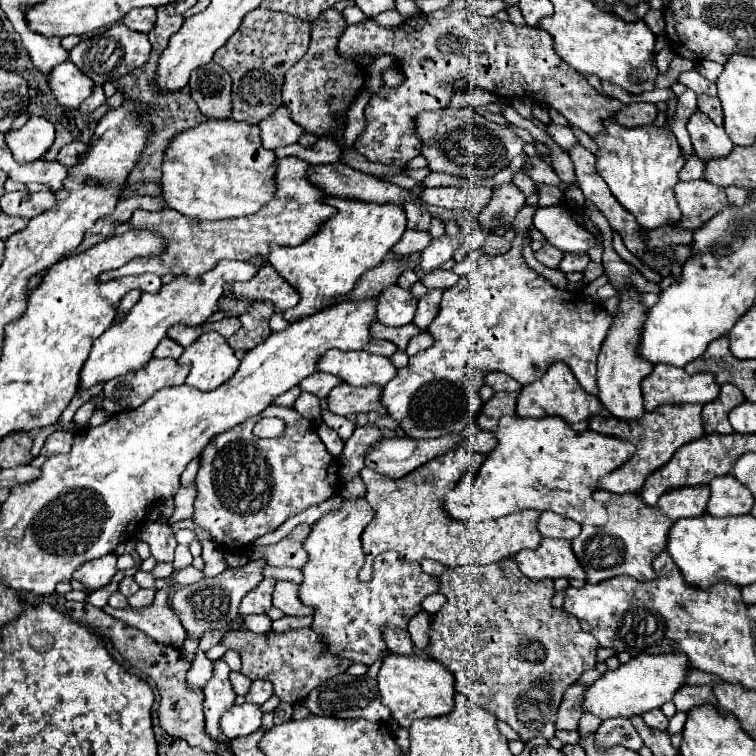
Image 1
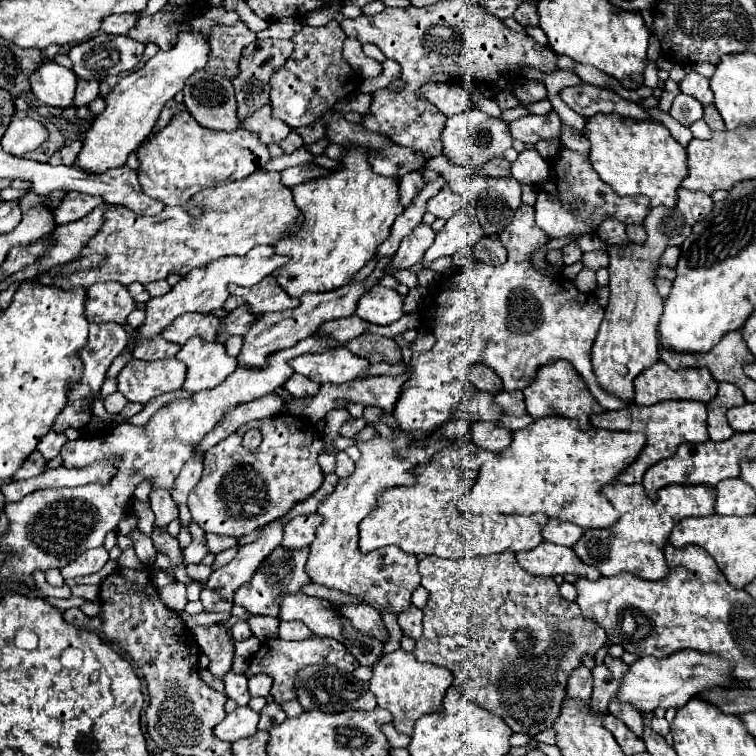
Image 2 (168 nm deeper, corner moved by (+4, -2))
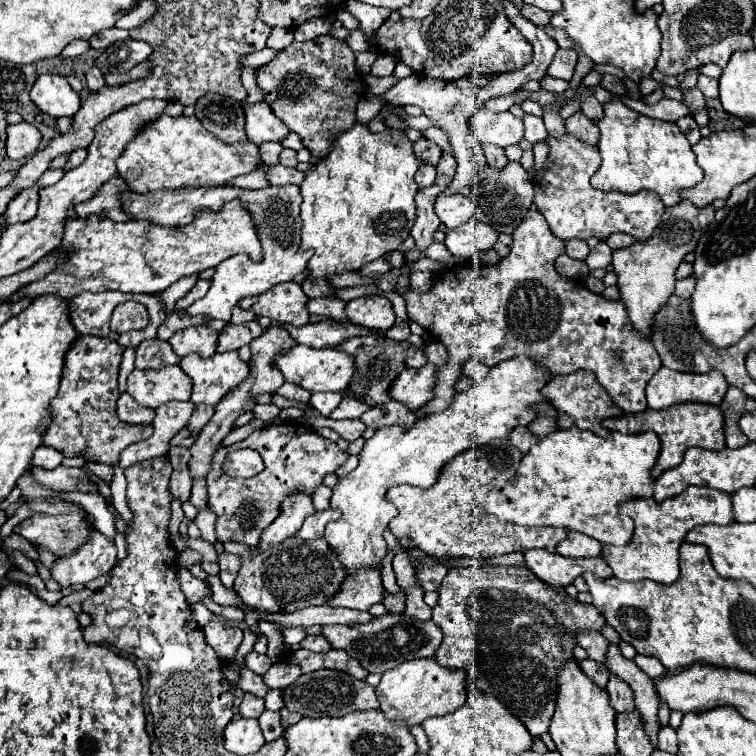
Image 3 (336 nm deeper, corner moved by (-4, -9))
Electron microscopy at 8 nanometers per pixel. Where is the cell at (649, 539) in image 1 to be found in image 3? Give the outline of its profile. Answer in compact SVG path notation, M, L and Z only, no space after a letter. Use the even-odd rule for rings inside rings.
M688 486L680 496L668 498L660 504L652 498L626 500L618 510L634 520L634 536L626 546L602 546L600 556L612 568L614 576L624 582L646 578L660 584L674 584L678 580L678 548L684 542L682 538L686 532L702 524L726 526L734 520L732 496L706 486Z

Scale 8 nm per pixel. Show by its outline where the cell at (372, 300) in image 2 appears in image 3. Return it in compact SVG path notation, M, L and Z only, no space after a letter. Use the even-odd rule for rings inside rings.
M378 294L362 296L348 302L346 316L352 324L360 324L366 328L382 330L382 332L392 328L396 322L392 302L386 296L378 296Z

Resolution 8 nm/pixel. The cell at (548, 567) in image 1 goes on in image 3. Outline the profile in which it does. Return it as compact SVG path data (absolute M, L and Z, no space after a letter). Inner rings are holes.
M528 550L524 552L526 566L550 586L568 586L574 578L582 576L584 572L594 572L600 578L610 578L612 570L602 558L566 558L560 554L550 554L544 550Z

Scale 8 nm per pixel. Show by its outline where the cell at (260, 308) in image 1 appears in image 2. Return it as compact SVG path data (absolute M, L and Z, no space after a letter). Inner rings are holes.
M244 305L242 309L234 309L234 311L230 311L224 319L222 319L222 327L220 327L220 331L218 331L218 335L216 335L216 341L226 341L228 337L232 337L232 335L244 335L250 327L252 327L252 323L254 323L256 319L254 319L254 315L250 313L250 309Z

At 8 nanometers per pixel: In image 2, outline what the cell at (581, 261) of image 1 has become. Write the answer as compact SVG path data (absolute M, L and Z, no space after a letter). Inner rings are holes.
M576 243L566 245L562 249L562 253L564 253L564 265L572 265L572 263L576 263L576 261L582 259L582 251L580 251L580 247Z

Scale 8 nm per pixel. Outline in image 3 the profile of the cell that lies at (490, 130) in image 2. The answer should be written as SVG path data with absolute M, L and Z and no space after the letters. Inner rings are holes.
M480 108L470 120L470 132L482 144L494 144L506 148L520 142L520 138L524 136L524 126L522 120L518 120L510 112L494 114L490 110Z

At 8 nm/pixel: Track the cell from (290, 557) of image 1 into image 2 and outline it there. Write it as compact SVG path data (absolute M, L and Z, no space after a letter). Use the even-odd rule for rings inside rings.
M318 513L312 515L298 515L284 525L284 541L286 549L304 549L314 541L316 527L322 523Z

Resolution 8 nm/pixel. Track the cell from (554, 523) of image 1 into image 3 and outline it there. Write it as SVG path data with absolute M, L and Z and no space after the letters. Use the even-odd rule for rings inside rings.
M568 532L566 540L558 544L558 554L574 558L592 558L599 556L602 544L594 538L588 538L582 532Z

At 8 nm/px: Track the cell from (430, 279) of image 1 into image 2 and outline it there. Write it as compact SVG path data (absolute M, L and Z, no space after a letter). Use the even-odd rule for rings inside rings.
M394 269L394 277L400 281L400 283L404 283L404 285L408 285L408 287L416 287L418 285L418 279L416 279L416 275L412 273L412 271L408 271L408 269Z

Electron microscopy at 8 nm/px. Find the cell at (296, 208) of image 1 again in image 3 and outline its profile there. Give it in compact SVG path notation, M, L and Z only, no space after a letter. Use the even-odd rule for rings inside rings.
M230 200L220 212L208 212L208 208L200 210L194 222L174 228L136 220L114 222L98 216L88 220L68 220L62 246L68 252L68 262L58 266L44 280L20 288L20 292L10 296L12 302L20 300L22 296L36 298L44 294L72 298L86 290L158 294L180 278L214 268L234 254L246 254L254 262L262 260L262 244L252 224L252 214L238 200Z

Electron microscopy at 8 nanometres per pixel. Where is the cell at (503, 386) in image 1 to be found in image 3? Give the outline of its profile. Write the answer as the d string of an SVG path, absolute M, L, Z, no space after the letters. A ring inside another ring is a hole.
M472 358L472 360L468 360L468 364L464 366L464 374L468 376L468 378L472 378L472 380L480 380L480 378L484 378L486 374L488 374L488 366L486 364L482 364L482 362L478 362L476 358Z

